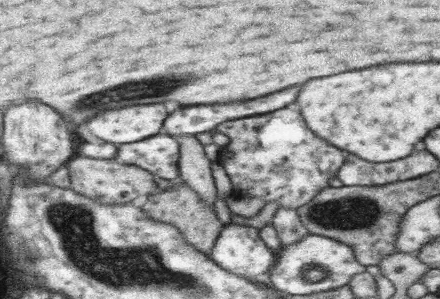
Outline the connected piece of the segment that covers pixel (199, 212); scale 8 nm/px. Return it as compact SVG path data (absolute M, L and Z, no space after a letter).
M179 177L177 180L173 180L172 183L173 186L170 189L157 191L154 195L148 196L143 202L143 207L148 212L147 216L151 220L173 224L175 228L179 228L179 232L183 233L192 245L210 256L214 250L216 240L223 230L221 228L223 224L221 224L215 208L213 205L204 203L200 194L195 192L195 189L187 184L187 181L183 178Z

